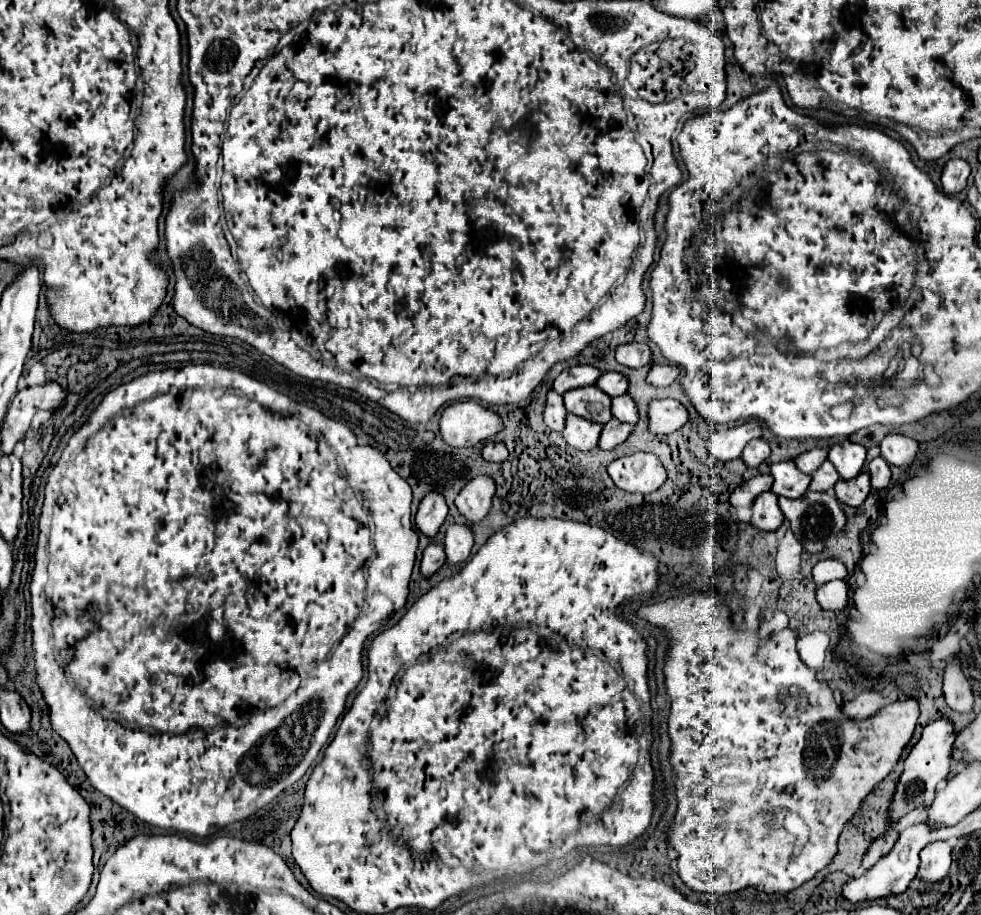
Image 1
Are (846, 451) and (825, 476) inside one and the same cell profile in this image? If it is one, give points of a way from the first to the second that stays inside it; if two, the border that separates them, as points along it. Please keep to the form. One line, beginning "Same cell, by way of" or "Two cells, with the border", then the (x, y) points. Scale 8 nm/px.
Two cells, with the border (828, 459), (835, 465), (835, 468), (837, 469), (839, 476), (841, 476), (841, 479)

